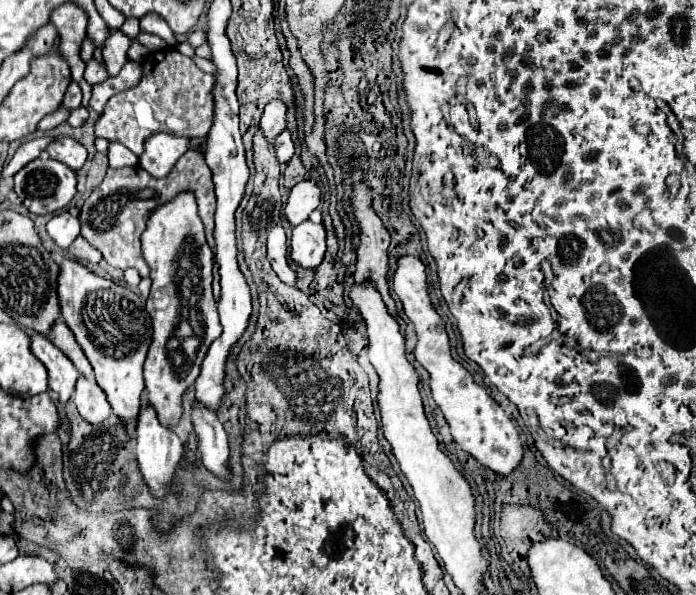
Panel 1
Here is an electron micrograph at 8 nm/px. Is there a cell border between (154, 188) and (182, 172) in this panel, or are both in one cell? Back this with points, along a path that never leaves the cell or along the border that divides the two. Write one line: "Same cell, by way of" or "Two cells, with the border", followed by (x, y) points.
Same cell, by way of (170, 188)

